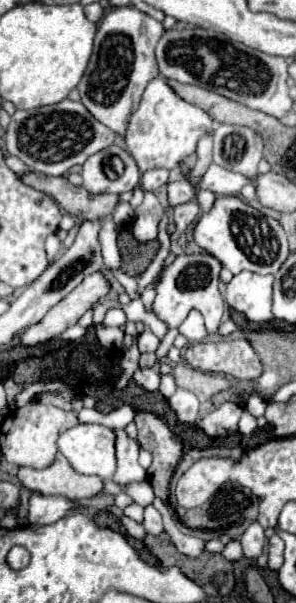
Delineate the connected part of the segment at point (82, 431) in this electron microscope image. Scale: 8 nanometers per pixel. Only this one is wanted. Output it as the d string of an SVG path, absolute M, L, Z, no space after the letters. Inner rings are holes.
M79 423L59 435L57 447L81 475L111 479L115 473L115 433L109 427Z

